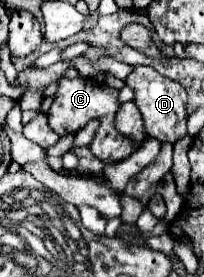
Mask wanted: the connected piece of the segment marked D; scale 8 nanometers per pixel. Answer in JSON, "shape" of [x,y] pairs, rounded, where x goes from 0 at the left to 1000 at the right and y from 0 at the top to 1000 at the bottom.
{"shape":[[[657,242],[657,256],[618,285],[618,307],[637,307],[667,329],[657,372],[696,408],[696,437],[706,437],[706,466],[725,495],[755,495],[794,516],[814,509],[863,516],[873,502],[912,487],[912,437],[922,437],[912,329],[882,300],[794,278],[745,242]]]}

